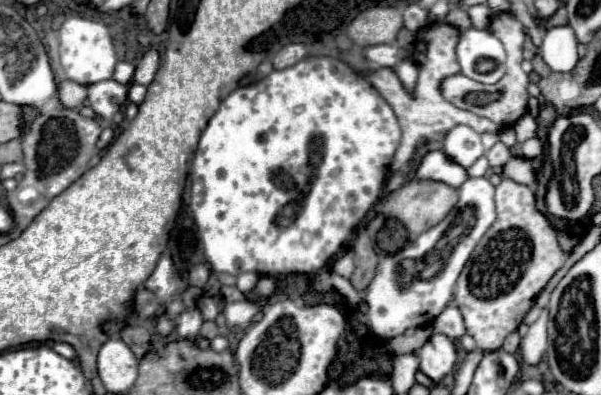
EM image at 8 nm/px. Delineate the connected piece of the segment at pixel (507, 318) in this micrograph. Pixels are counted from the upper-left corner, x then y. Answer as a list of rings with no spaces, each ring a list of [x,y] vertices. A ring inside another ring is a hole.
[[[503,179],[497,185],[495,205],[497,205],[497,219],[471,253],[455,287],[455,305],[463,313],[467,333],[477,341],[477,347],[481,351],[497,351],[503,345],[503,339],[519,327],[521,319],[535,303],[539,291],[565,263],[565,253],[559,249],[555,229],[549,225],[547,217],[535,209],[533,187],[515,183],[511,179]]]

